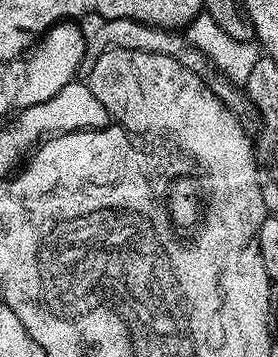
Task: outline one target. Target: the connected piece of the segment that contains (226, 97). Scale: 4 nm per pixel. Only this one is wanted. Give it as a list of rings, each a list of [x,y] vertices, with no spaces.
[[[133,18],[100,19],[98,23],[99,25],[86,37],[86,47],[92,53],[98,54],[108,48],[116,48],[117,50],[141,50],[149,54],[165,54],[165,58],[173,58],[177,62],[181,62],[181,66],[196,72],[207,83],[209,90],[213,90],[213,94],[217,94],[217,98],[221,98],[221,102],[230,112],[240,118],[246,117],[246,112],[249,112],[249,101],[246,95],[221,73],[214,71],[211,63],[187,41],[186,35],[167,28],[154,28],[148,24],[137,22]]]

